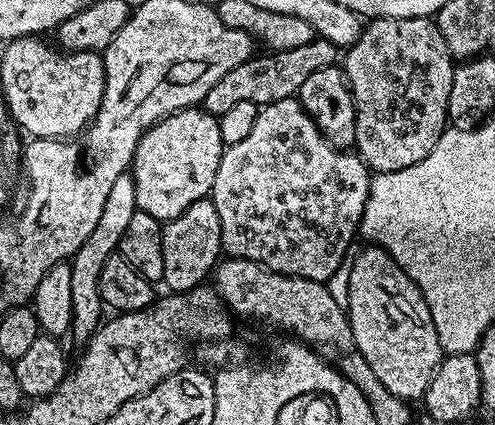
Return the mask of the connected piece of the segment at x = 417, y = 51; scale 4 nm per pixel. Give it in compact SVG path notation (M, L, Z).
M377 17L362 26L360 37L346 50L341 68L347 76L357 115L353 149L372 174L405 171L405 167L421 163L421 159L437 147L437 139L441 139L449 125L449 87L453 87L455 66L439 26L432 18Z

